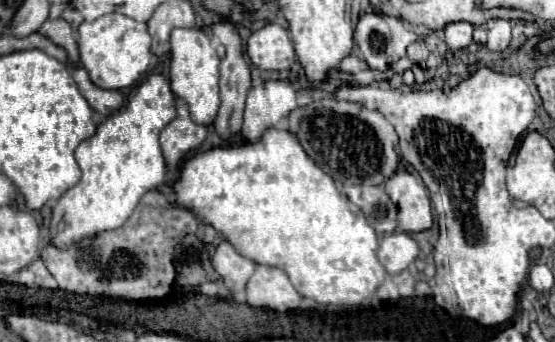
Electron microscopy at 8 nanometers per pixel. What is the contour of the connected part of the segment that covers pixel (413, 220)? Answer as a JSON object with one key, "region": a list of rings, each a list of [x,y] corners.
{"region":[[[399,169],[391,179],[387,179],[383,187],[391,201],[395,201],[397,205],[399,229],[407,233],[417,233],[433,225],[429,191],[409,171]]]}

